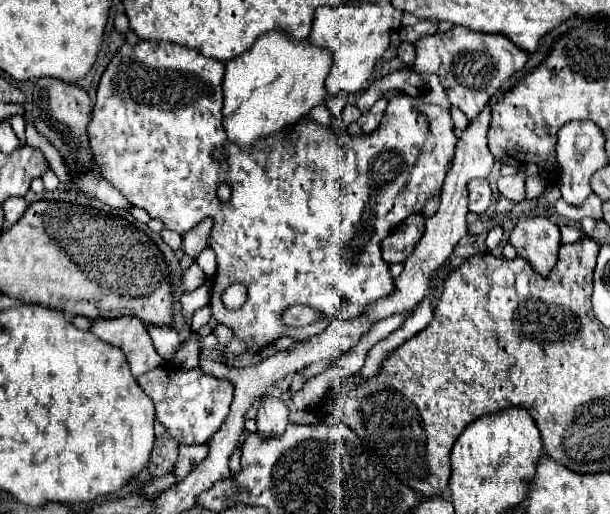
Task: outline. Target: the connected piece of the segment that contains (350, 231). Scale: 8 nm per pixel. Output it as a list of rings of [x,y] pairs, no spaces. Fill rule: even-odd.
[[[138,41],[136,45],[124,43],[118,53],[112,57],[112,61],[108,63],[106,71],[102,73],[100,85],[98,85],[98,97],[94,103],[94,111],[92,111],[92,121],[88,123],[88,139],[90,139],[90,149],[92,149],[92,157],[94,157],[94,165],[100,169],[102,177],[108,179],[134,207],[142,207],[152,219],[160,219],[164,223],[166,229],[172,229],[180,235],[184,235],[186,231],[190,231],[192,227],[196,227],[204,217],[212,217],[214,219],[214,227],[210,231],[208,237],[208,247],[216,253],[216,275],[212,281],[212,295],[210,295],[210,311],[212,317],[230,327],[234,331],[234,337],[238,341],[244,341],[246,353],[258,353],[260,349],[268,347],[270,343],[274,343],[276,339],[288,335],[294,341],[306,341],[308,337],[320,335],[332,319],[358,319],[366,307],[374,301],[378,301],[380,297],[388,297],[394,291],[394,279],[390,275],[390,267],[388,263],[382,259],[380,253],[380,243],[382,239],[386,239],[396,227],[402,225],[402,221],[410,215],[422,213],[426,201],[436,195],[442,189],[444,177],[446,177],[446,167],[454,155],[454,147],[456,147],[456,135],[454,135],[454,125],[452,125],[452,117],[448,111],[442,111],[440,107],[430,107],[430,105],[414,105],[414,99],[410,95],[394,95],[388,101],[388,107],[384,111],[382,123],[376,131],[368,133],[368,135],[334,135],[332,137],[332,129],[330,127],[322,127],[318,123],[314,123],[312,119],[304,117],[300,119],[296,125],[286,127],[284,131],[278,131],[274,135],[268,135],[264,139],[260,139],[256,145],[252,147],[238,147],[234,141],[230,141],[226,137],[226,131],[222,127],[222,77],[224,77],[224,63],[218,63],[218,59],[210,59],[204,57],[200,51],[196,49],[186,49],[184,45],[178,43],[170,43],[170,41]],[[216,147],[224,147],[228,153],[226,163],[218,163],[212,159],[212,151]],[[220,183],[228,183],[232,187],[232,197],[230,201],[222,203],[216,197],[216,189]],[[232,283],[242,283],[246,285],[246,303],[242,305],[242,309],[238,311],[230,311],[222,305],[220,295],[224,293],[224,289]],[[290,305],[308,305],[318,309],[320,313],[324,313],[322,321],[316,321],[312,325],[306,327],[288,327],[282,323],[282,311]]]

